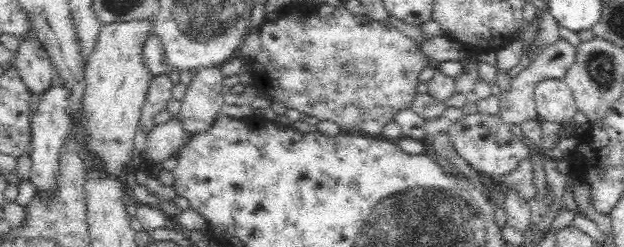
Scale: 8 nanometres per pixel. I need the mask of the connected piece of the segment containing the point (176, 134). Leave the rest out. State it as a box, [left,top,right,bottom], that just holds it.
[145,117,190,163]

